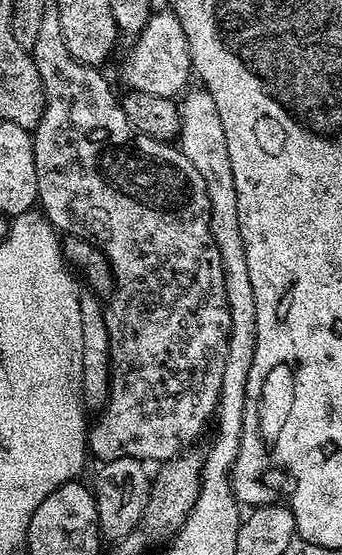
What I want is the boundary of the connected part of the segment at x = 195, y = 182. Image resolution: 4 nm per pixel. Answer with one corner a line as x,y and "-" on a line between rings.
49,19
42,26
40,36
32,48
36,71
40,71
42,86
46,91
46,111
42,122
33,134
35,169
38,176
37,204
47,221
58,230
59,234
79,237
98,248
106,257
114,274
116,296
118,301
105,302
104,312
110,340
110,389
109,397
101,406
102,414
98,417
94,429
88,433
88,449
99,457
99,462
115,461
130,457
136,462
158,461
165,463
187,452
202,437
206,424
215,420
220,399
224,365
228,358
230,339
230,317
227,292
225,290
224,267
221,255
212,243
210,236
210,205
208,187
200,172
187,159
181,149
173,144
157,141
132,127
128,115
122,109
119,94
114,94
112,86
99,68
80,63
66,49
62,38
62,28
57,20

